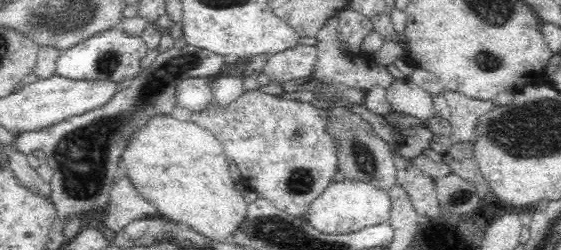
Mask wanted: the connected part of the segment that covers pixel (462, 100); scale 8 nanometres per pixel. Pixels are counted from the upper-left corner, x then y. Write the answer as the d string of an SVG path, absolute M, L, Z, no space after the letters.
M446 91L443 97L451 113L449 119L451 135L447 136L447 138L439 138L437 135L433 135L433 140L429 144L430 151L442 156L447 153L447 148L451 144L455 144L455 142L471 140L474 145L477 119L494 107L492 100L471 98L458 91Z

